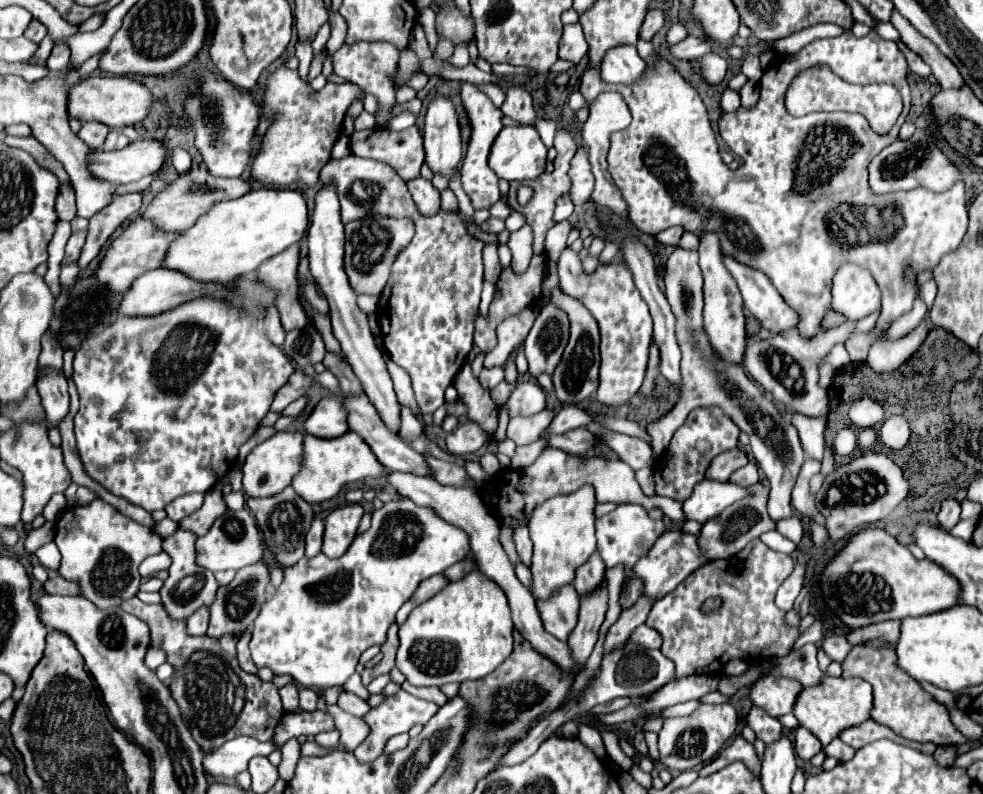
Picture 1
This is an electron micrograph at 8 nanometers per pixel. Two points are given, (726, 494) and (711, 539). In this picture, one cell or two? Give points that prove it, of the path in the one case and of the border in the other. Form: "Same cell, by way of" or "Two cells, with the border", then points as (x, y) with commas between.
Two cells, with the border (702, 525), (718, 516), (731, 504), (744, 500), (744, 497), (750, 497), (752, 495), (751, 488)

